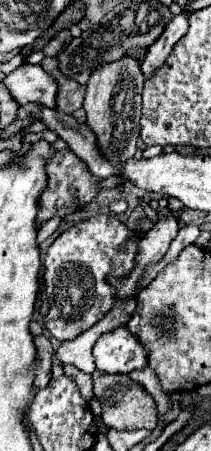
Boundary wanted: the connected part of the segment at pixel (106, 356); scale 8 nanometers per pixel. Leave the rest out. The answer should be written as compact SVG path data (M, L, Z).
M127 327L103 333L93 347L93 357L101 373L129 373L147 363L145 347Z

